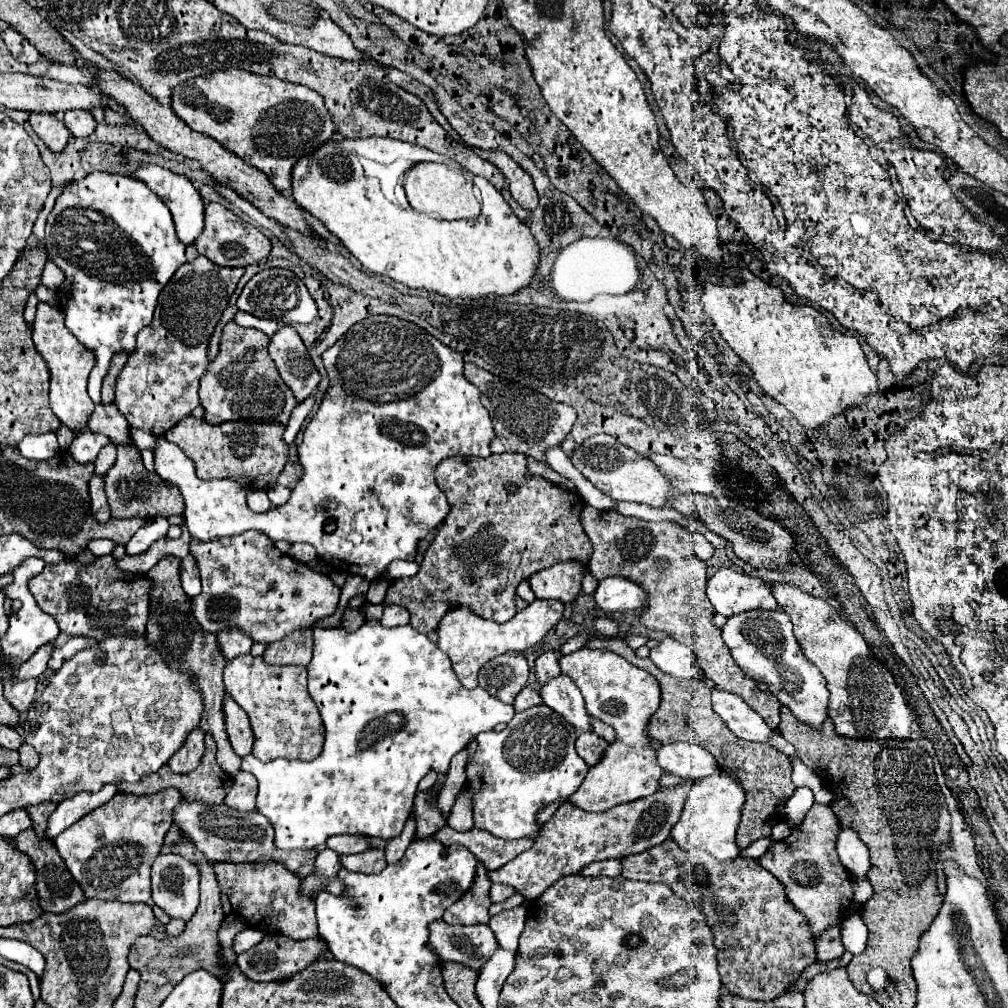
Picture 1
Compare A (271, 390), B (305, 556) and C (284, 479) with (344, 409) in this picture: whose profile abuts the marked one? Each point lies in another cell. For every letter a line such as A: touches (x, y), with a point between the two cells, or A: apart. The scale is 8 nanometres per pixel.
A: apart
B: touches (308, 544)
C: touches (301, 474)

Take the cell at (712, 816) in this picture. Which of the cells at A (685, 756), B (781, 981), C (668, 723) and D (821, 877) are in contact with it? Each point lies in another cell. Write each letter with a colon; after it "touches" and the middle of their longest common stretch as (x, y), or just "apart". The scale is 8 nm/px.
A: touches (706, 775)
B: touches (702, 850)
C: touches (740, 814)
D: apart

